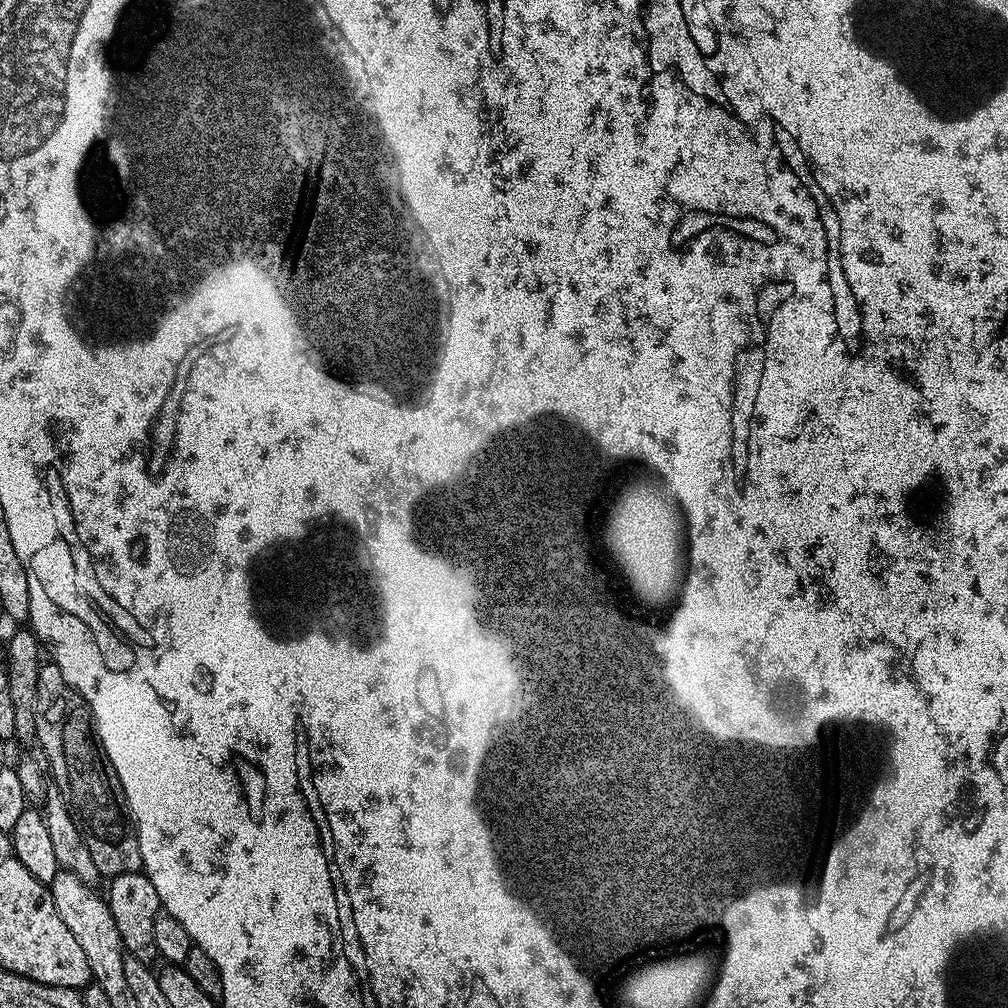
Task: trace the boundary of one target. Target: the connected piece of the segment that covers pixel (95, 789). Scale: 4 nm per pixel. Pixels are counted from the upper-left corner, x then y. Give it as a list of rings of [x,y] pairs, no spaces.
[[[51,662],[41,663],[38,674],[35,743],[40,744],[44,751],[43,759],[51,783],[62,794],[70,810],[70,818],[74,818],[74,826],[78,826],[78,834],[82,834],[82,842],[86,842],[86,847],[90,849],[94,866],[98,866],[101,877],[111,878],[141,871],[144,863],[136,826],[118,782],[118,774],[100,746],[92,711],[78,690],[62,678],[62,670]]]

